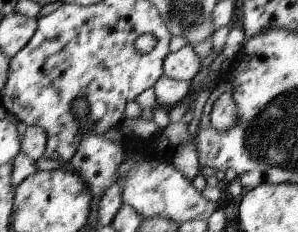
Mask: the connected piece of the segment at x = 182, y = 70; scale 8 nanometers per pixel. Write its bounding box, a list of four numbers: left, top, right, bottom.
[162,45,201,82]

